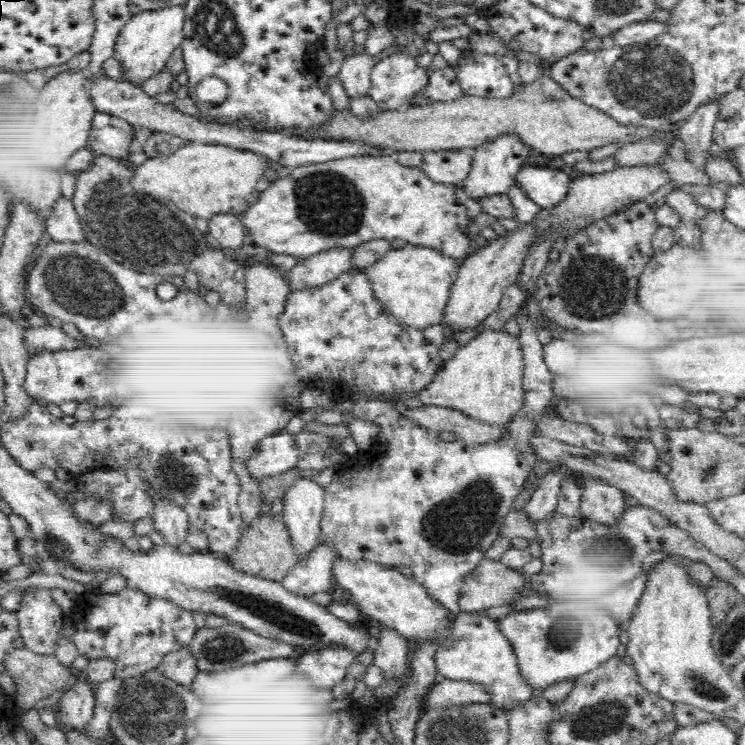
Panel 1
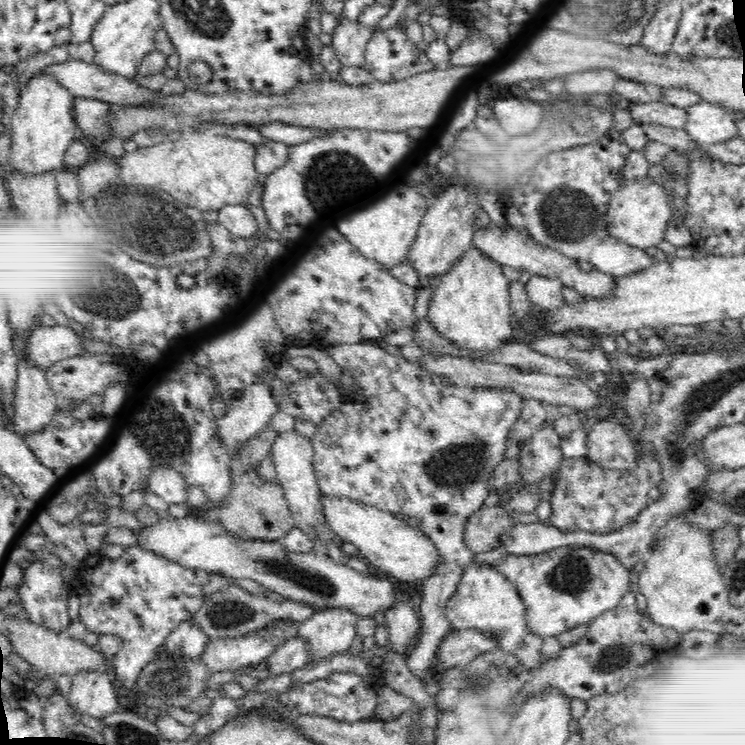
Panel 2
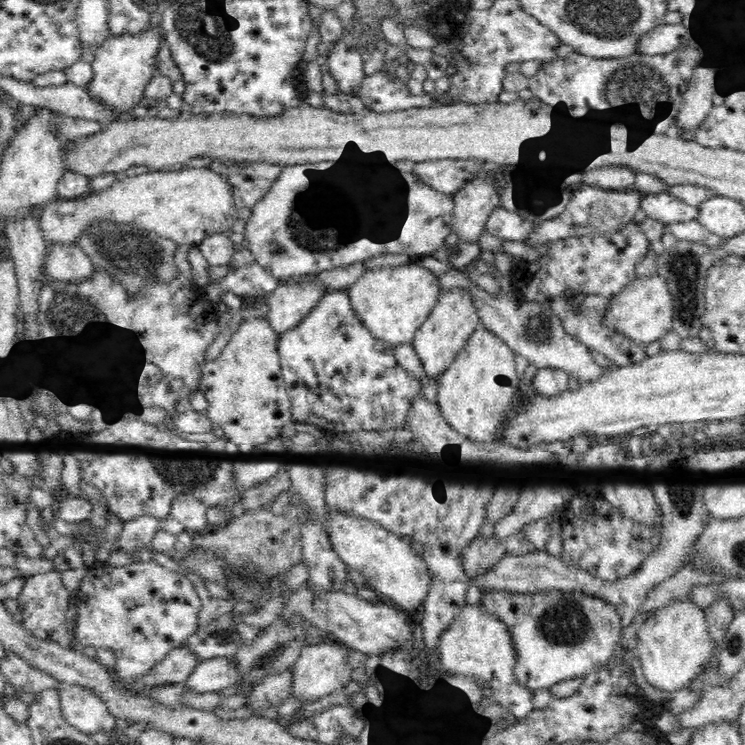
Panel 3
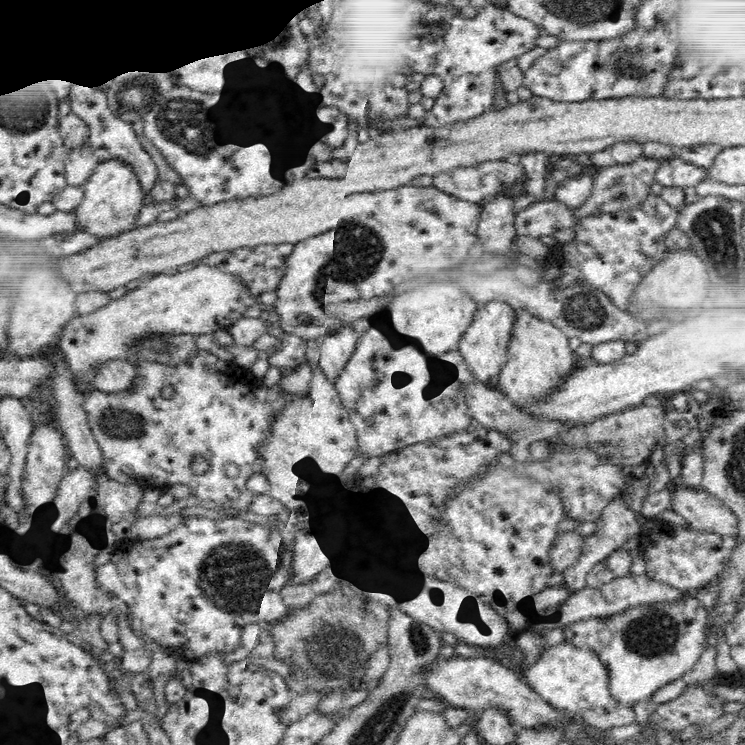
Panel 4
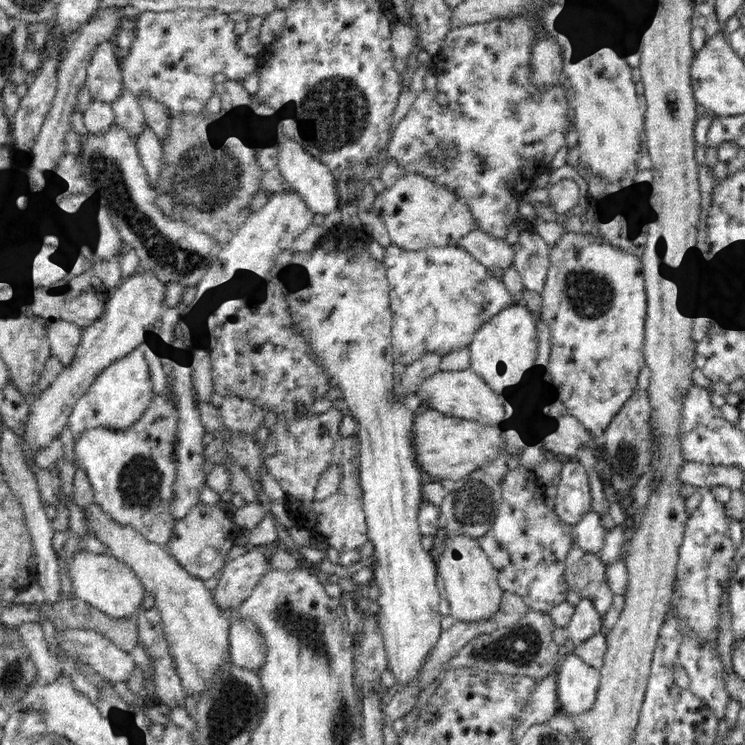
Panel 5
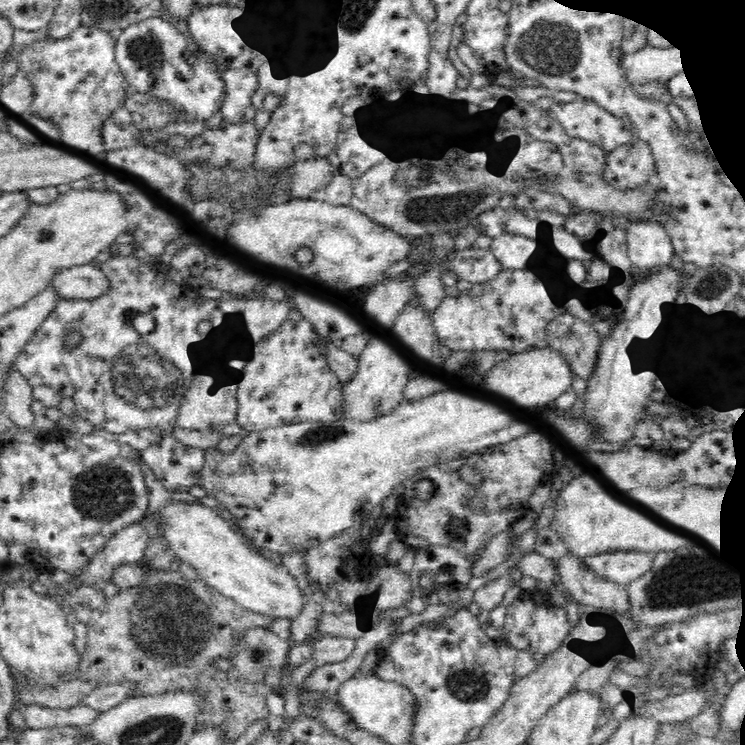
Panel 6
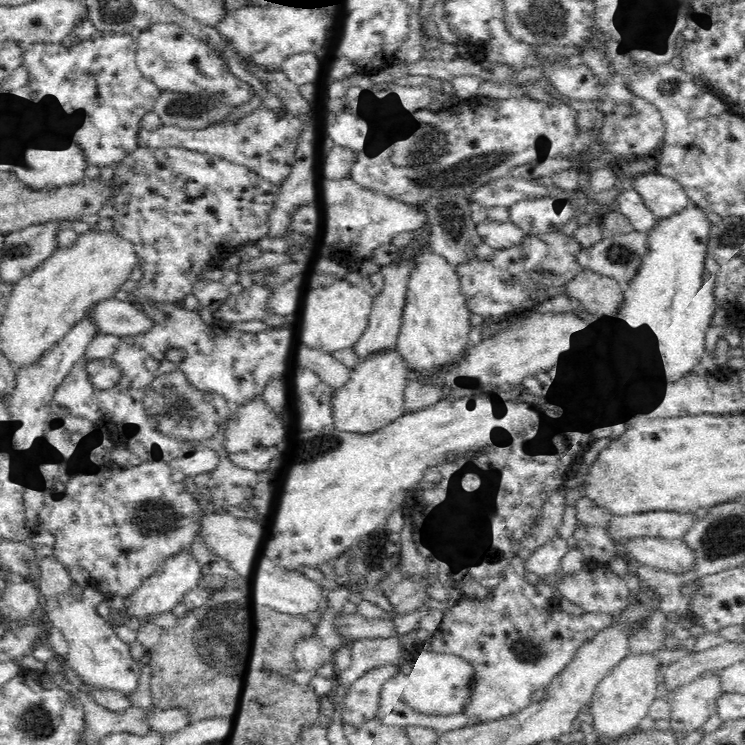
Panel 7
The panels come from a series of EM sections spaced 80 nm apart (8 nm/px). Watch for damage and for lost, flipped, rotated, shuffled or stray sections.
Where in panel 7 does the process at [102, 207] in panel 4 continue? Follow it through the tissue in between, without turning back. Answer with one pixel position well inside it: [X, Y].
[49, 162]

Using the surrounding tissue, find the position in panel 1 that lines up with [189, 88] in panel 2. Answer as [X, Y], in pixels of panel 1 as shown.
[198, 104]

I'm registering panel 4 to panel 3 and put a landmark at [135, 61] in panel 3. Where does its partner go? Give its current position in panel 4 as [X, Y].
[127, 174]

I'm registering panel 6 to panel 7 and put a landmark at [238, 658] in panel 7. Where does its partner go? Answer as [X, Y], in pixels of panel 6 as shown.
[172, 642]

